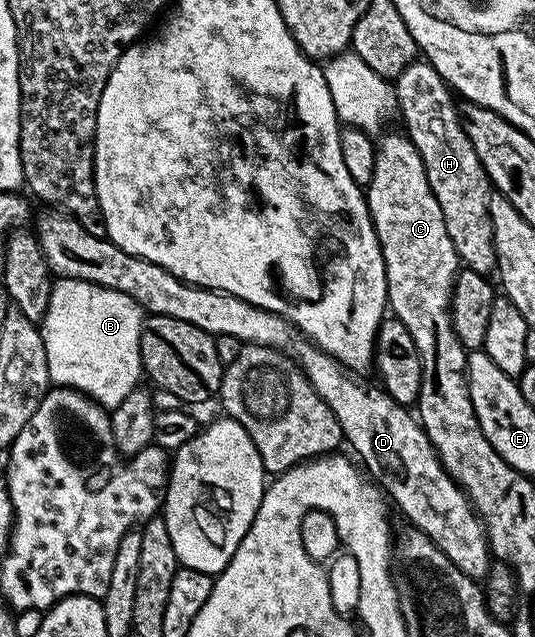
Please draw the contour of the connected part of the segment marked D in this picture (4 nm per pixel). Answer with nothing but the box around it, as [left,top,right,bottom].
[35,209,491,580]

